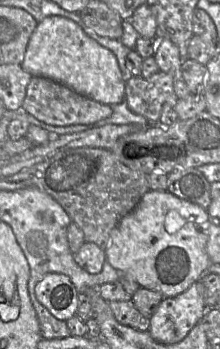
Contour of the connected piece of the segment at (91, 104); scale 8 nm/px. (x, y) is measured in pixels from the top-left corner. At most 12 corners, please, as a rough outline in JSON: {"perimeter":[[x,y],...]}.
{"perimeter":[[34,76],[22,110],[54,126],[92,124],[111,105]]}

